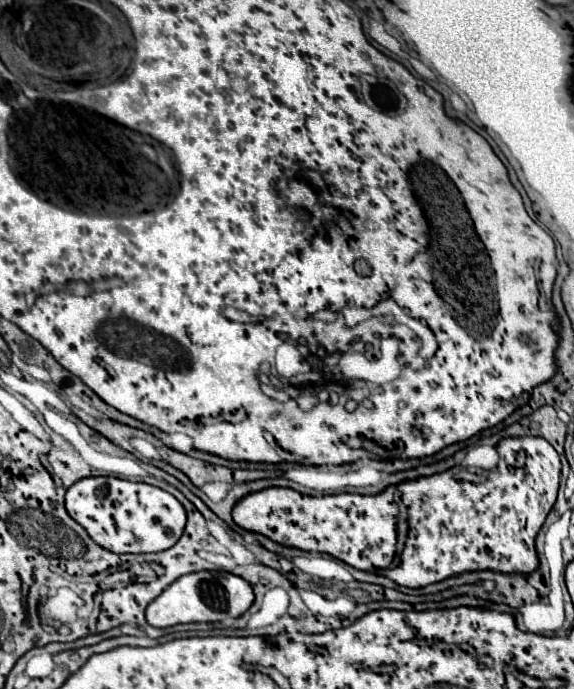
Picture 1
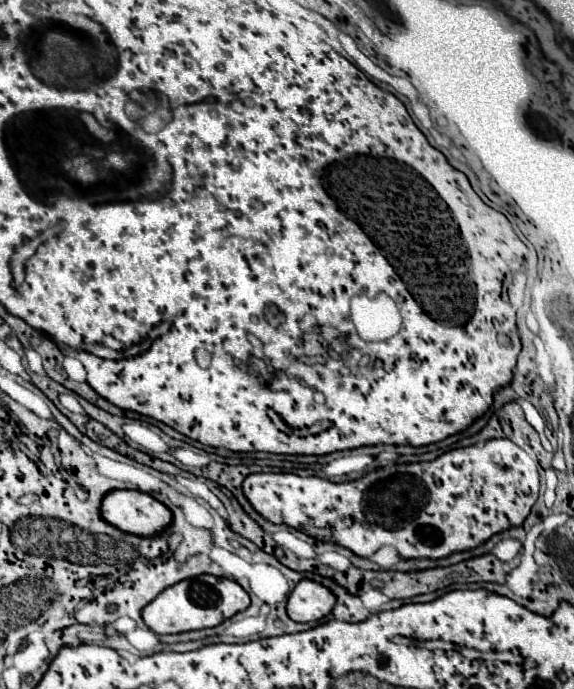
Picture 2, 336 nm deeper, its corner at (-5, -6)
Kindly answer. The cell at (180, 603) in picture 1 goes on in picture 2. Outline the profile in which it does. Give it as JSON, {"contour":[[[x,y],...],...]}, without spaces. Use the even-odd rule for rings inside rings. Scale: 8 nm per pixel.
{"contour":[[[198,575],[180,581],[170,589],[164,589],[154,601],[150,601],[150,605],[146,605],[146,609],[142,611],[142,619],[158,635],[182,633],[182,631],[216,627],[224,619],[230,619],[238,611],[244,611],[248,605],[250,597],[236,581],[214,575]]]}

